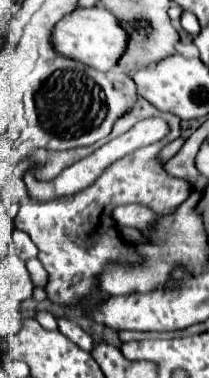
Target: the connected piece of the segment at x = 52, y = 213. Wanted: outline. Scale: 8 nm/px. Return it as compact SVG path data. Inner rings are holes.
M138 96L134 108L114 122L112 132L104 140L100 140L92 146L84 146L84 148L34 150L32 154L28 154L28 158L24 158L24 162L20 162L20 166L16 168L16 178L18 178L16 180L16 190L18 190L18 196L20 196L20 212L18 212L18 218L16 218L16 228L24 230L40 250L38 260L42 262L42 266L50 274L50 280L48 280L48 286L46 286L46 294L48 294L50 302L76 304L76 302L82 302L82 300L90 300L100 292L98 276L102 274L102 270L108 262L138 264L142 260L134 252L134 248L122 240L122 236L116 228L116 222L112 218L112 210L120 204L134 202L134 200L156 200L156 214L172 214L190 196L192 186L186 180L170 176L164 170L164 162L158 156L158 152L178 136L180 136L180 118L170 114L170 112L160 112L148 100ZM150 116L160 116L170 124L170 134L162 142L138 148L138 150L130 152L128 156L116 160L88 188L84 188L84 190L80 190L72 196L62 196L62 198L56 198L56 200L38 202L28 194L28 190L22 182L22 176L24 176L26 170L36 168L34 170L36 180L50 182L64 168L68 168L70 164L86 158L96 148L100 148L106 142L110 142L112 138L124 134L138 120L144 120L144 118L150 118Z

